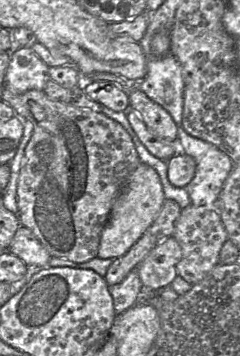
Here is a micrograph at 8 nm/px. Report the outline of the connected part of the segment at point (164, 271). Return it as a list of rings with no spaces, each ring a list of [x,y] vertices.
[[[170,236],[160,242],[136,267],[145,289],[169,286],[178,275],[176,265],[182,256],[176,239]]]

